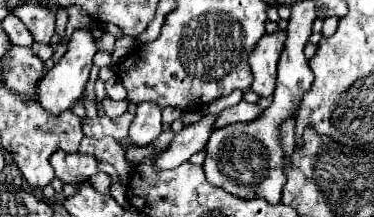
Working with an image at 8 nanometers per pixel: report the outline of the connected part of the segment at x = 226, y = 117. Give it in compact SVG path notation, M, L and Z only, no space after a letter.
M237 103L233 107L227 107L223 109L219 115L217 115L217 127L215 129L221 129L225 125L231 125L231 123L239 123L239 121L253 121L259 117L263 109L259 105L253 105L253 103Z

